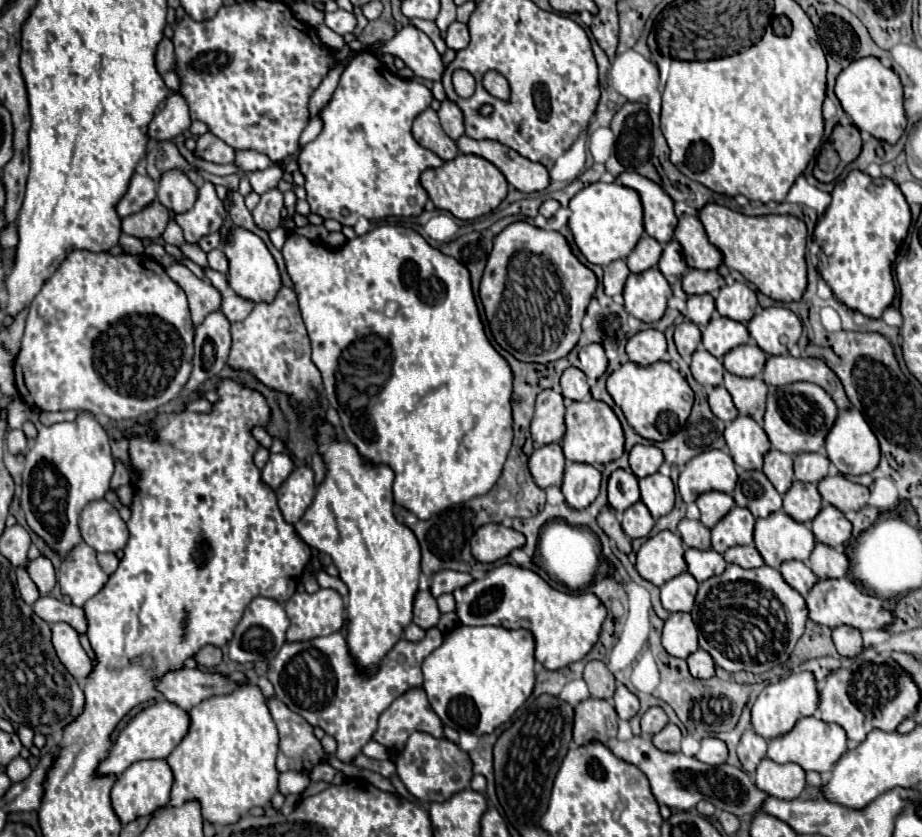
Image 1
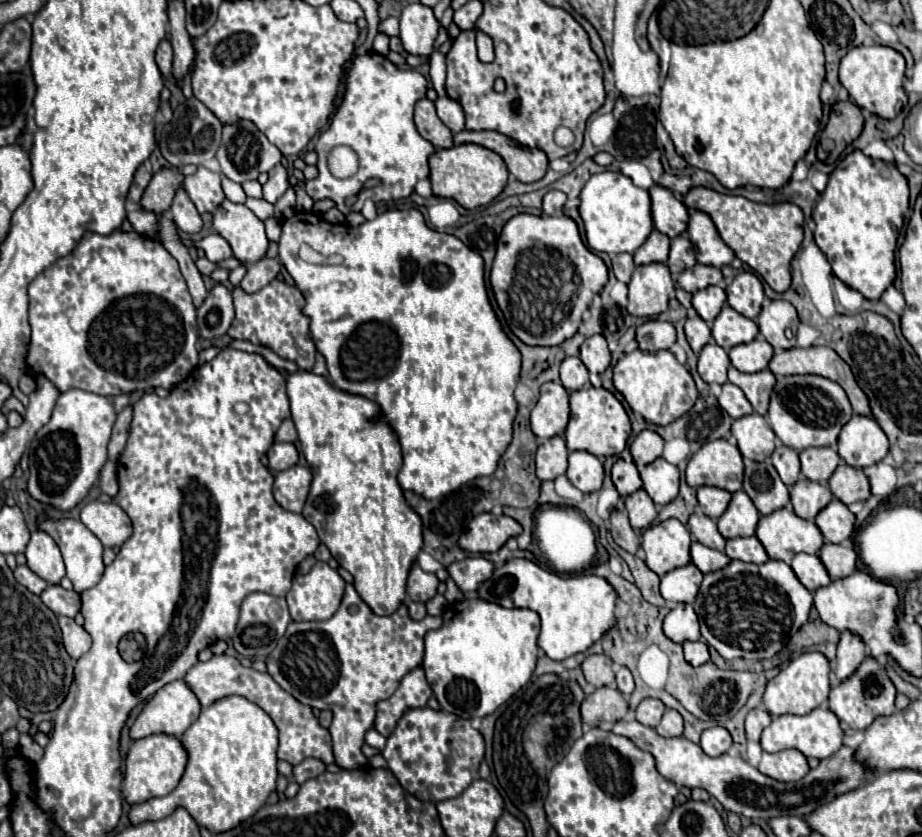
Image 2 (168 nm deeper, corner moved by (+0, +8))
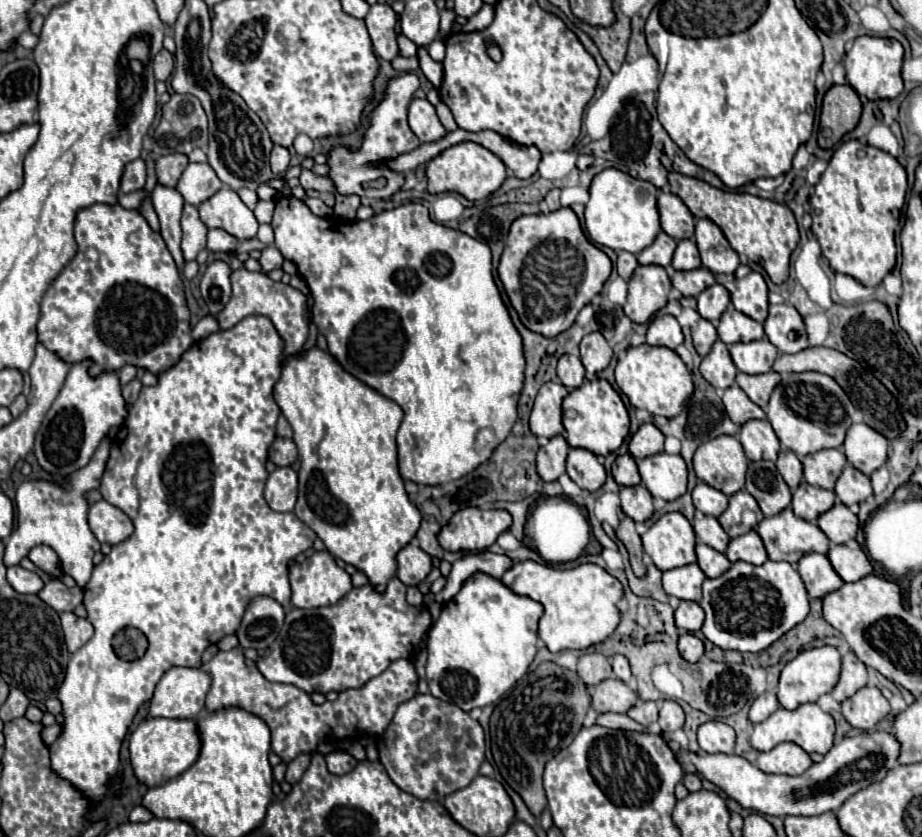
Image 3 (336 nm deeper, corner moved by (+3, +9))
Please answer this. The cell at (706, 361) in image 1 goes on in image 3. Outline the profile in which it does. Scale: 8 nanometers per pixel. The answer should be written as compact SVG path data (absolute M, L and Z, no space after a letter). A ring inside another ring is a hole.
M716 341L712 345L710 353L702 359L700 373L714 387L726 389L726 387L734 385L734 375L738 373L738 369L734 367L730 353L728 353L728 347L722 341Z

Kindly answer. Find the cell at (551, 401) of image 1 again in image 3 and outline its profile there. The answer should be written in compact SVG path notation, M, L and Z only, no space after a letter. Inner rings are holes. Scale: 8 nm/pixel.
M550 381L542 385L530 413L530 431L536 437L556 437L564 433L562 425L562 401L568 395L568 389L562 383Z

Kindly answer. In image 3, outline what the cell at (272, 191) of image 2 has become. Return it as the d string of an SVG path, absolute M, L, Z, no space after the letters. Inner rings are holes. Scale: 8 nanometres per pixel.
M274 145L272 155L270 155L270 167L274 175L284 175L288 171L288 163L290 163L290 153L284 147Z

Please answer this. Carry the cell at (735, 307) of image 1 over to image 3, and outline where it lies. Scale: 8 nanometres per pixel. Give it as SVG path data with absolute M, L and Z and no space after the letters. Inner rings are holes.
M752 271L744 279L738 279L736 291L730 297L732 297L732 305L740 313L744 313L760 323L766 319L766 315L768 315L768 287L760 273Z

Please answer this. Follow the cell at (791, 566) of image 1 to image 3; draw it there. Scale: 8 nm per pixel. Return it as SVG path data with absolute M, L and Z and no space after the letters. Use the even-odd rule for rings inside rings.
M808 553L798 561L798 573L806 585L810 597L824 597L830 591L836 591L844 585L838 573L832 569L826 555Z

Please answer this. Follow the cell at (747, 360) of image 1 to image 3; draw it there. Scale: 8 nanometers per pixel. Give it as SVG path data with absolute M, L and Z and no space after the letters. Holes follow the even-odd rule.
M768 339L750 341L750 343L734 343L728 349L738 371L748 375L768 373L772 369L774 359L778 357L778 349L774 349L774 345L770 345Z

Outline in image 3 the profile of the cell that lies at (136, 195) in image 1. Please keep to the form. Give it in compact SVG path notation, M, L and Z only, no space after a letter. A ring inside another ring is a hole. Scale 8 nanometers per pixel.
M136 159L126 165L122 181L120 181L120 191L122 193L132 193L144 189L146 183L146 165L142 159Z

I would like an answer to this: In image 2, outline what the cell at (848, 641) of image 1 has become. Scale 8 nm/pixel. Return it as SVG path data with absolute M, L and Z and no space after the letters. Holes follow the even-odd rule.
M841 632L841 640L837 646L837 666L835 666L837 680L843 682L849 676L853 676L853 672L861 666L865 656L867 656L865 644L861 642L861 638L849 632Z

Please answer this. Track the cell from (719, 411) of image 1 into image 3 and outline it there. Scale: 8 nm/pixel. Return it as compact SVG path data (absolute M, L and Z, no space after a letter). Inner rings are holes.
M736 383L730 385L730 387L724 391L722 401L724 401L724 407L726 407L728 417L730 417L736 425L742 425L742 423L746 423L746 421L750 421L750 419L764 419L764 417L766 417L764 411L762 411L756 403L752 403L752 401L748 399L748 395L746 395Z

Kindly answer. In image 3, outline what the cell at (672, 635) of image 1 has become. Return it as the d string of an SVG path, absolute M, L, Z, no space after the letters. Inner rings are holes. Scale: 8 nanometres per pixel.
M680 601L676 613L674 613L674 623L678 625L678 629L684 629L684 631L700 631L702 627L702 621L704 621L704 611L698 603L694 601Z

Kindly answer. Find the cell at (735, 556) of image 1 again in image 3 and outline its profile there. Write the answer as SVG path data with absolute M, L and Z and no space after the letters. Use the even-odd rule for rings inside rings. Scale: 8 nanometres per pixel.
M754 529L750 533L744 533L736 539L732 539L728 549L726 549L726 557L732 563L734 561L746 561L746 563L752 563L752 565L762 565L768 559L766 549L762 545L762 539Z

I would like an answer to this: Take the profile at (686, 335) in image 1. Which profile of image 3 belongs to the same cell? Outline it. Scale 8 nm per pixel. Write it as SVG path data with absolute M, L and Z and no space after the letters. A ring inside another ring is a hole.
M700 319L698 325L692 327L692 343L694 343L694 347L696 347L696 351L698 351L700 357L704 357L704 355L710 351L712 343L714 343L716 339L718 339L716 327L714 327L710 321Z

